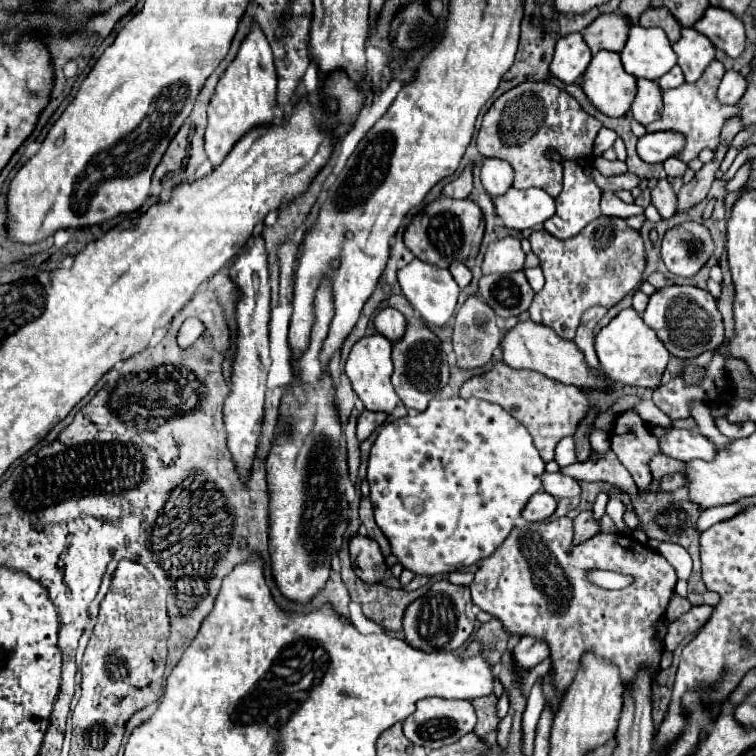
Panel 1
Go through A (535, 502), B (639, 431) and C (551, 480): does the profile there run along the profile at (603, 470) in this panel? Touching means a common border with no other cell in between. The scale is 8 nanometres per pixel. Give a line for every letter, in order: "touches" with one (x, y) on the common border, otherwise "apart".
A: apart
B: touches (625, 468)
C: touches (568, 475)

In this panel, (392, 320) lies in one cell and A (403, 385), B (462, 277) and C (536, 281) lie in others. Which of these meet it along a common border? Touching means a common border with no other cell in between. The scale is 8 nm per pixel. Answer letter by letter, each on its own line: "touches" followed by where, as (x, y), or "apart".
A: touches (403, 333)
B: apart
C: apart

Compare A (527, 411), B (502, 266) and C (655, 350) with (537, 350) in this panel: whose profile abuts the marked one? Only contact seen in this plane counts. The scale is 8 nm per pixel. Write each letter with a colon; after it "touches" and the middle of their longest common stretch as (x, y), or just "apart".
A: touches (541, 374)
B: apart
C: touches (604, 376)

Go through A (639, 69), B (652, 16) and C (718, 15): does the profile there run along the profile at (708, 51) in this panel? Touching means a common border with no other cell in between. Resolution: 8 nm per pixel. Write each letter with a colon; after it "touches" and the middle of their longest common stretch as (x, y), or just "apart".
A: touches (675, 53)
B: touches (679, 37)
C: touches (705, 36)

